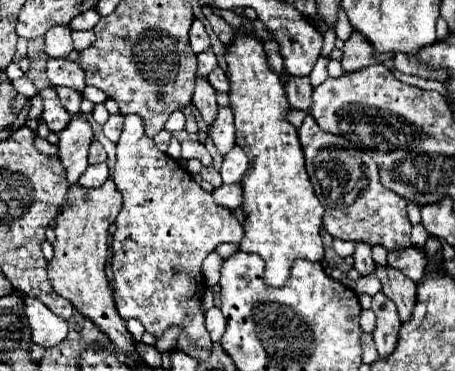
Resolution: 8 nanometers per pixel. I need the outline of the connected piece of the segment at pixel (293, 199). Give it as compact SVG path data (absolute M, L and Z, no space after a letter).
M236 33L236 35L238 39L234 39L232 47L228 47L226 51L228 77L230 77L230 107L236 119L236 143L246 151L250 159L250 167L242 179L242 189L244 189L242 209L246 219L244 219L244 239L240 243L240 249L244 253L256 253L266 261L264 283L268 283L270 287L282 287L290 277L292 263L296 259L310 259L310 261L324 259L324 247L320 239L324 207L314 195L312 183L308 179L296 127L284 119L284 113L290 105L286 103L284 85L280 77L268 67L264 47L258 39L244 33Z

